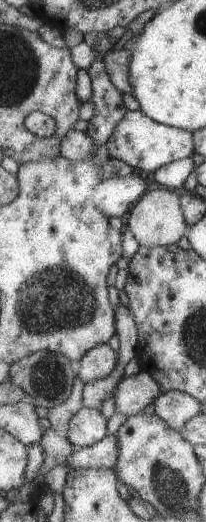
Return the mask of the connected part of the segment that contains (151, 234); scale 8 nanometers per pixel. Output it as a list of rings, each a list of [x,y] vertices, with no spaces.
[[[153,186],[144,197],[137,201],[130,210],[127,227],[134,236],[139,246],[154,249],[167,247],[172,243],[178,243],[180,239],[187,237],[189,222],[186,221],[184,209],[181,204],[181,193],[176,193],[165,186]]]

